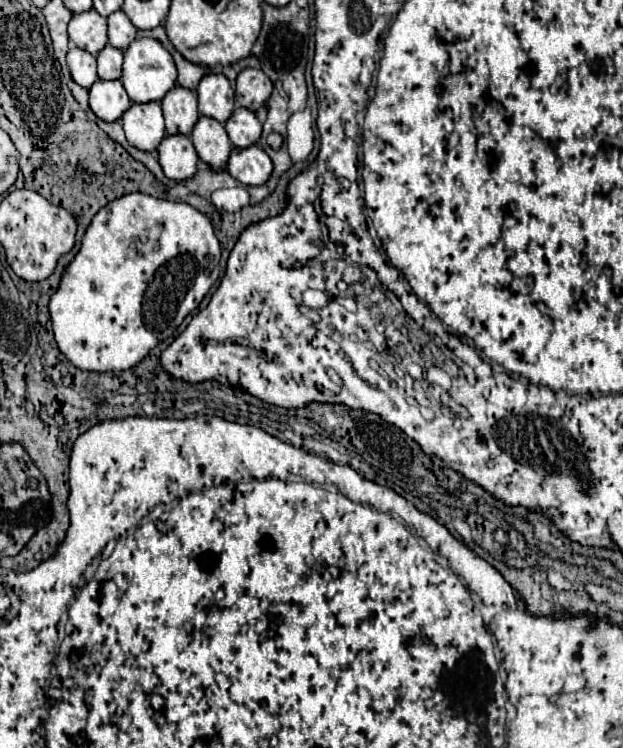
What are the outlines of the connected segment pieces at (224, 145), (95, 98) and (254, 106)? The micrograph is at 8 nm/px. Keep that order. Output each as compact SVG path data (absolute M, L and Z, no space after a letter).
M199 118L197 126L193 128L191 142L193 142L199 158L205 164L209 164L215 172L221 172L227 168L233 144L231 144L223 124L213 122L213 118Z
M97 80L89 88L89 104L93 114L103 122L117 122L131 108L131 100L125 94L121 82Z
M245 68L237 76L235 106L243 106L243 108L247 108L251 112L257 112L269 100L271 90L273 90L273 84L265 74L261 74L261 70Z

